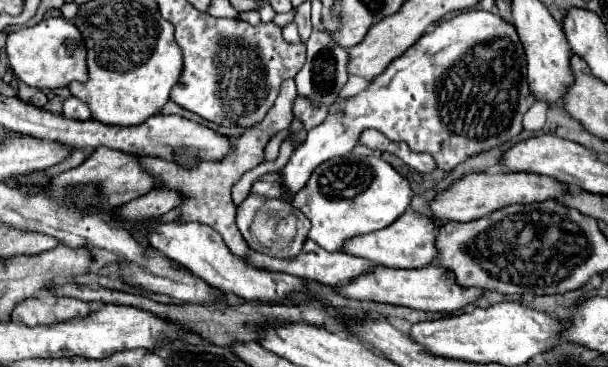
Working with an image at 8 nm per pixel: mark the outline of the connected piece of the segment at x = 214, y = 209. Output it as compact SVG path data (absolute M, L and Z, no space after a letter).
M284 80L280 94L276 98L276 104L272 110L268 110L268 116L264 116L264 120L260 124L254 124L250 128L246 128L244 134L240 136L230 136L230 144L232 144L232 152L230 156L226 156L224 160L204 160L200 164L196 164L194 168L184 168L180 164L172 164L170 160L160 160L160 158L144 158L142 166L154 174L160 176L164 180L164 188L174 188L178 192L182 192L188 200L182 202L180 210L180 222L202 222L212 226L216 232L220 232L220 236L224 238L226 246L236 254L236 256L244 256L246 254L246 244L244 238L240 234L240 230L236 228L236 206L232 204L230 198L230 188L242 178L244 172L256 168L258 164L264 162L264 148L268 144L268 140L278 134L280 130L288 128L294 114L292 114L292 104L296 100L296 84L294 80Z

